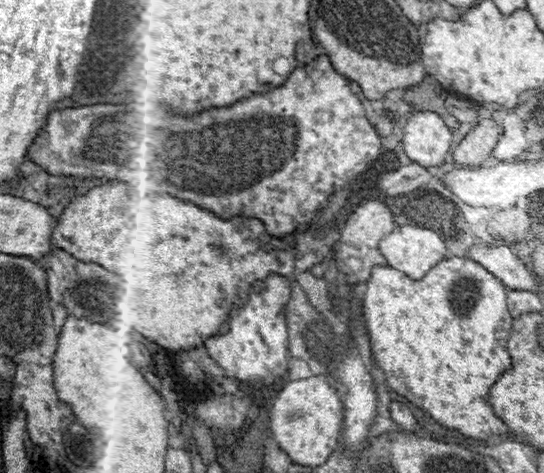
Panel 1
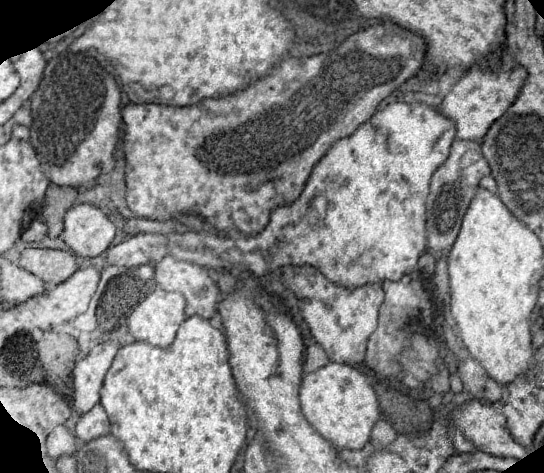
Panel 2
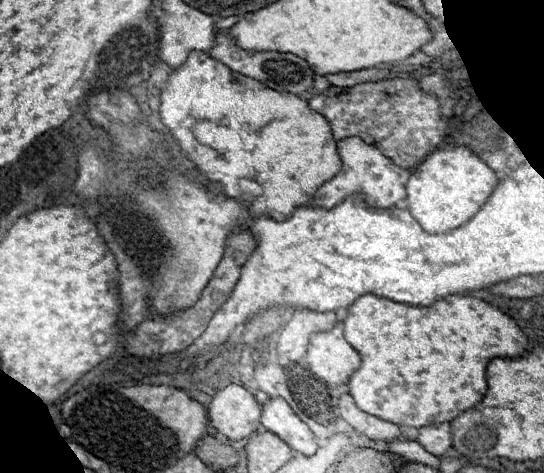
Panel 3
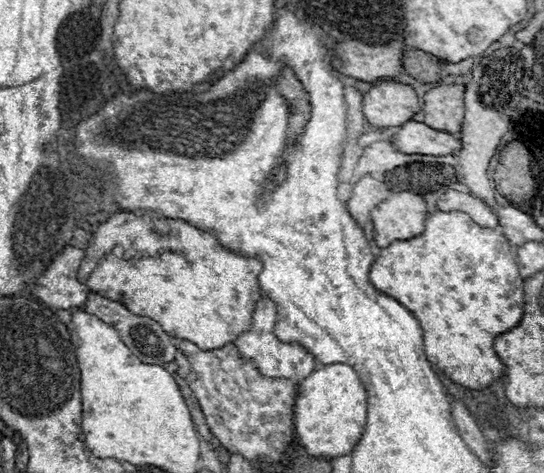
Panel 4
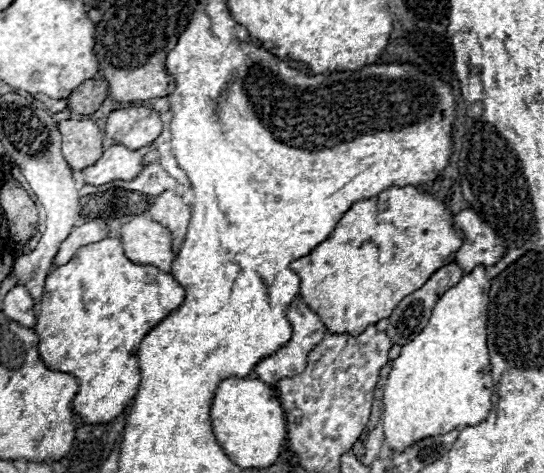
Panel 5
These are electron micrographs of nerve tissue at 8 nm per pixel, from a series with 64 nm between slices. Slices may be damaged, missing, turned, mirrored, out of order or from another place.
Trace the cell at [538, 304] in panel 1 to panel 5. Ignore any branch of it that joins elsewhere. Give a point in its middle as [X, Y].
[20, 306]

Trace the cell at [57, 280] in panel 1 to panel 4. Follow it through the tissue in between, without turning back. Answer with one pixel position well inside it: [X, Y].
[145, 340]

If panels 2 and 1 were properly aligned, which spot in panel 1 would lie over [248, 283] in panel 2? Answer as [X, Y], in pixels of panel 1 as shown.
[315, 269]

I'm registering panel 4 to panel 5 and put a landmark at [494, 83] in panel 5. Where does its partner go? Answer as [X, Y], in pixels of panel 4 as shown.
[25, 126]

